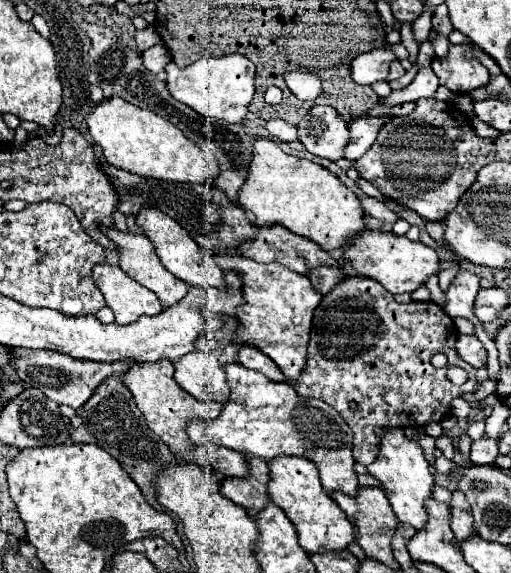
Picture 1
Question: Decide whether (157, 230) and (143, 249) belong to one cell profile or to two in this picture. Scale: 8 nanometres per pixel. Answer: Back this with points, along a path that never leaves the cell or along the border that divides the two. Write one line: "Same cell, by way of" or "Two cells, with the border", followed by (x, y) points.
Two cells, with the border (145, 236), (151, 240), (151, 244), (153, 244), (161, 264), (171, 274), (174, 274), (179, 280), (186, 282), (190, 287)

